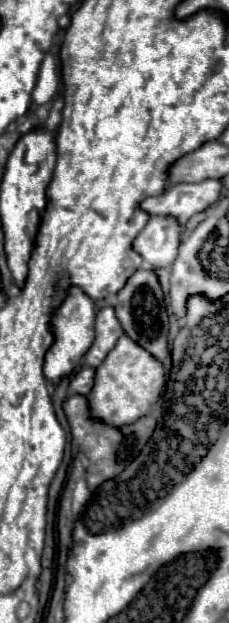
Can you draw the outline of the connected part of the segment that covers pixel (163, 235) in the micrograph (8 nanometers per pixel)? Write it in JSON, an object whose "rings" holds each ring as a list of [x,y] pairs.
{"rings":[[[150,217],[148,225],[134,241],[134,251],[138,251],[154,269],[166,267],[176,259],[184,231],[186,225],[178,225],[174,217]]]}

